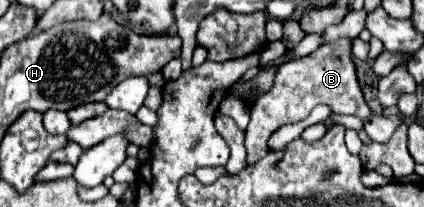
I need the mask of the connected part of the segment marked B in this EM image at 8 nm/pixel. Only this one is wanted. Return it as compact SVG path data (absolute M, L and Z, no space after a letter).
M342 37L342 39L324 41L310 55L278 67L274 85L260 97L260 101L256 101L250 113L250 123L245 130L248 165L256 165L260 159L268 155L266 143L278 127L306 119L316 105L328 105L334 113L340 113L340 115L356 115L364 123L370 121L372 111L364 101L364 95L356 77L354 59L352 59L352 39Z

